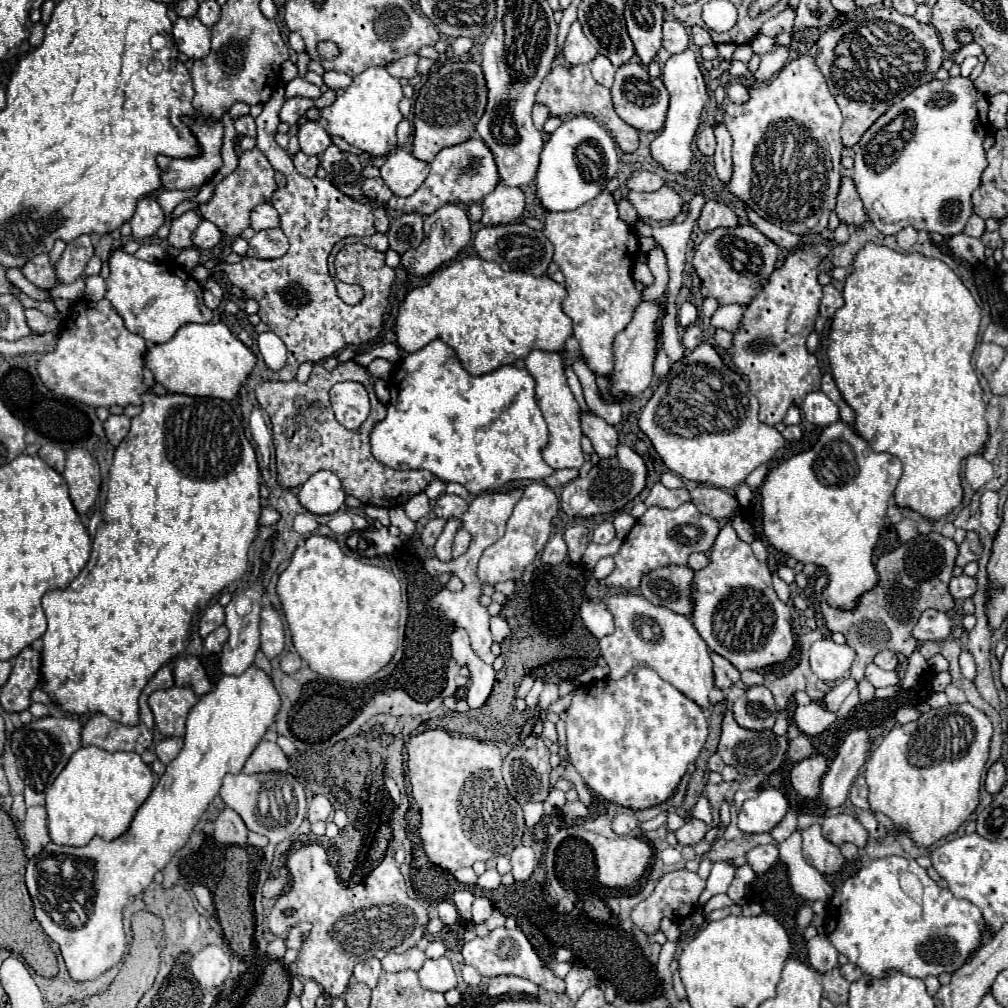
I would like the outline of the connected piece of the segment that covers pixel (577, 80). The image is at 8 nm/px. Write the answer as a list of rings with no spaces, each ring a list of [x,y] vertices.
[[[580,64],[580,66],[556,66],[552,68],[552,72],[544,78],[540,90],[536,92],[536,102],[542,102],[550,108],[552,116],[562,116],[562,114],[590,114],[594,116],[600,124],[604,124],[604,128],[608,132],[612,132],[612,138],[616,140],[616,144],[624,150],[624,152],[634,152],[638,148],[638,130],[628,126],[626,122],[622,122],[614,108],[612,108],[612,98],[610,98],[610,90],[600,86],[592,74],[588,64]]]

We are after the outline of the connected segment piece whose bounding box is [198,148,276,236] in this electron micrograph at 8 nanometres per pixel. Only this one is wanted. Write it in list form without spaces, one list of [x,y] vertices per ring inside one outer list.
[[[254,148],[254,150],[244,152],[240,156],[238,168],[230,176],[226,176],[220,184],[216,184],[212,198],[208,202],[200,204],[198,212],[200,212],[200,216],[204,220],[216,224],[222,234],[240,236],[240,232],[250,226],[250,212],[252,212],[252,208],[262,204],[262,202],[268,202],[272,198],[274,190],[276,190],[274,168],[266,160],[266,156],[258,148]]]

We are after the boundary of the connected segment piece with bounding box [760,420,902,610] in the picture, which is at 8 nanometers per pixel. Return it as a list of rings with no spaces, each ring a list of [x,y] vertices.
[[[838,420],[824,428],[816,446],[788,458],[766,476],[760,488],[764,534],[776,550],[796,558],[800,564],[822,566],[829,578],[823,590],[825,599],[831,606],[850,610],[864,592],[878,584],[878,574],[872,564],[872,550],[886,518],[888,500],[894,499],[892,494],[900,476],[902,464],[896,456],[874,452],[868,442],[850,428],[850,424]]]

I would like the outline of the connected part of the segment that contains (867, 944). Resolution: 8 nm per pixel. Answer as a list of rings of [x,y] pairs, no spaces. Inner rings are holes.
[[[886,856],[870,860],[854,876],[850,876],[840,890],[834,892],[828,904],[826,936],[832,946],[844,954],[852,964],[860,966],[864,974],[872,978],[884,978],[896,970],[912,978],[940,976],[942,972],[954,972],[982,944],[984,918],[982,912],[968,900],[954,898],[948,888],[940,888],[916,860],[902,856]]]

